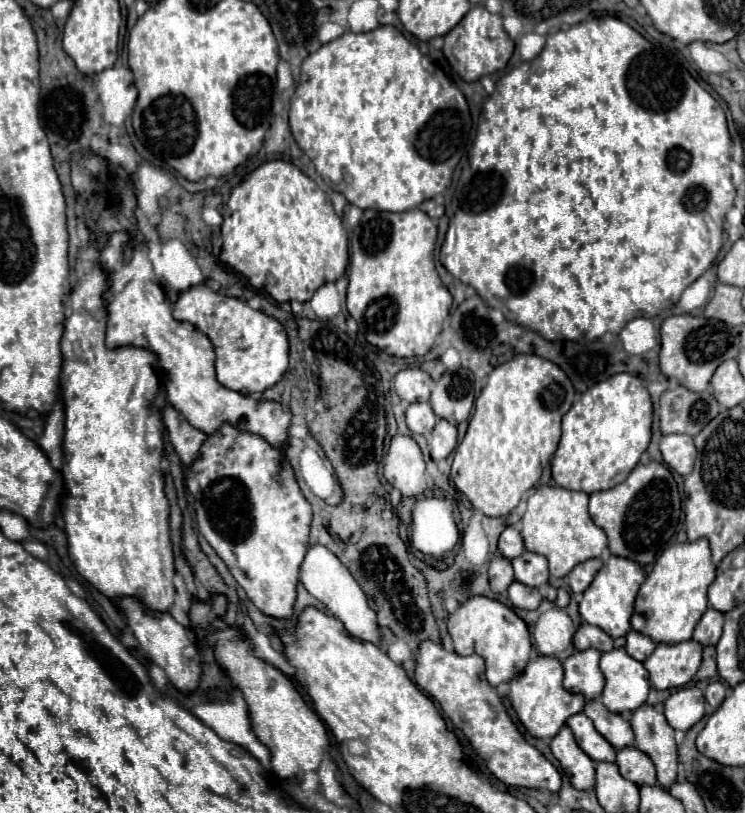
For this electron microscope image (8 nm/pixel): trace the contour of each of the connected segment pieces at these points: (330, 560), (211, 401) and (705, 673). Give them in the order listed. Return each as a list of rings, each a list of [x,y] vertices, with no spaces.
[[[308,545],[306,557],[300,565],[300,583],[306,587],[306,591],[310,595],[314,595],[318,601],[322,601],[336,619],[340,619],[344,623],[344,627],[350,631],[350,635],[382,647],[382,643],[380,643],[382,635],[378,631],[376,613],[368,605],[366,593],[356,583],[356,579],[350,575],[350,571],[344,567],[344,563],[334,553],[330,553],[324,545]]]
[[[114,233],[108,237],[106,247],[102,249],[100,263],[110,273],[110,291],[106,293],[108,305],[108,331],[106,345],[110,349],[122,345],[146,347],[152,349],[164,371],[164,389],[168,403],[178,409],[192,427],[204,431],[206,435],[214,435],[220,431],[224,423],[242,429],[246,433],[258,435],[268,441],[274,449],[288,449],[288,427],[292,421],[292,413],[288,405],[266,399],[252,399],[250,395],[242,395],[232,391],[216,381],[214,373],[214,347],[210,339],[196,329],[192,323],[184,323],[172,317],[172,303],[168,301],[164,289],[160,287],[158,277],[152,271],[152,263],[146,253],[144,241],[134,249],[132,261],[128,265],[122,263],[122,249],[128,243],[128,233]]]
[[[708,645],[704,649],[704,659],[702,659],[702,665],[700,665],[694,681],[716,677],[716,673],[718,673],[718,669],[716,669],[716,647],[714,645]]]

